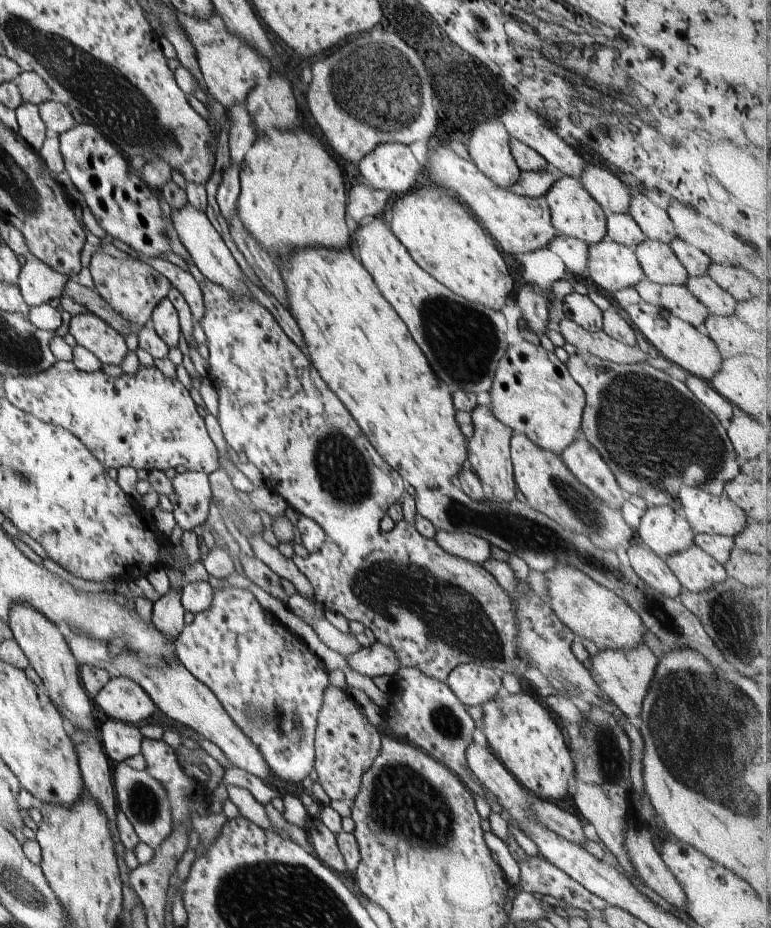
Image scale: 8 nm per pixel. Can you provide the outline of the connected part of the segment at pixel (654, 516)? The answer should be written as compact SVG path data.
M666 505L648 506L640 517L637 532L650 550L664 560L692 546L695 539L695 532L685 517Z

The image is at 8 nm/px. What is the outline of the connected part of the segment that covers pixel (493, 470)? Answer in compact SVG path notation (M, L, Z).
M491 404L477 405L471 413L474 434L467 439L468 462L472 470L492 488L493 496L503 501L511 501L516 496L517 484L513 475L511 461L512 428L499 421L493 413Z

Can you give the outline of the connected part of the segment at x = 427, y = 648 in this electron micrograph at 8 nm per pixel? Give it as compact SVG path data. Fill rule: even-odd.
M406 519L395 522L394 528L390 531L380 532L378 540L380 540L380 542L375 542L374 550L370 550L370 554L366 554L366 562L362 562L362 566L352 566L352 564L346 560L346 556L344 556L344 568L342 568L342 562L340 562L340 547L330 536L326 538L318 550L315 550L312 554L306 556L306 558L295 555L291 559L311 582L312 588L314 589L316 604L320 604L324 611L332 610L339 612L345 615L348 620L357 620L361 622L365 628L370 628L375 634L377 641L391 646L396 651L399 663L402 667L412 667L421 670L432 678L442 682L445 682L450 671L454 669L455 666L472 662L482 665L487 669L494 670L497 675L502 675L504 673L504 646L506 646L506 650L512 650L512 654L514 654L514 652L517 654L515 645L517 624L515 623L515 614L509 596L498 584L496 578L489 571L486 571L483 565L474 564L465 558L460 558L446 552L434 538L429 539L422 536L415 527L415 523L409 523Z

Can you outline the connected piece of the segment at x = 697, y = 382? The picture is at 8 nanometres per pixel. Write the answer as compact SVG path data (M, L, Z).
M688 375L685 383L688 388L701 400L722 422L728 424L733 413L733 405L728 402L709 381L694 375Z

